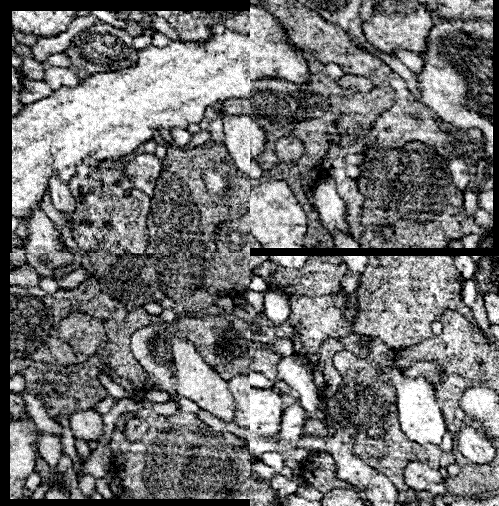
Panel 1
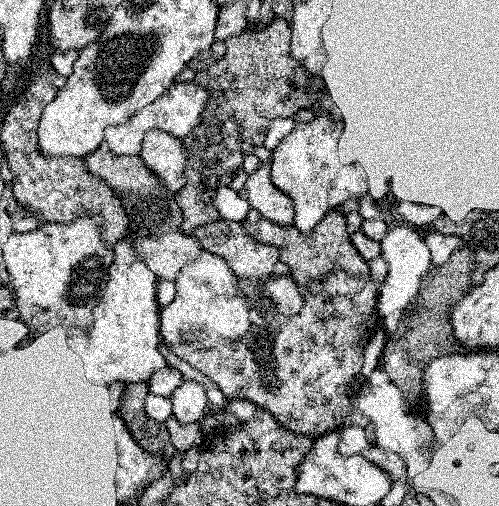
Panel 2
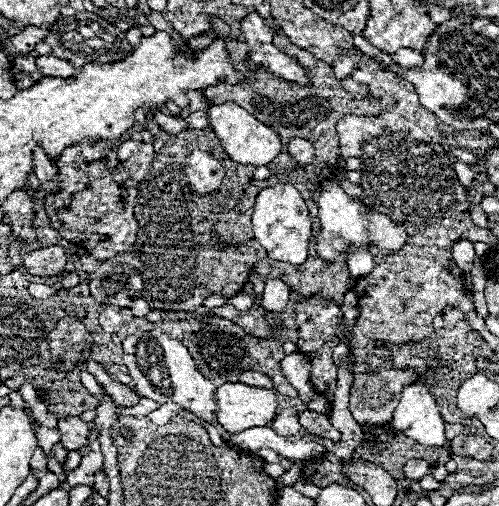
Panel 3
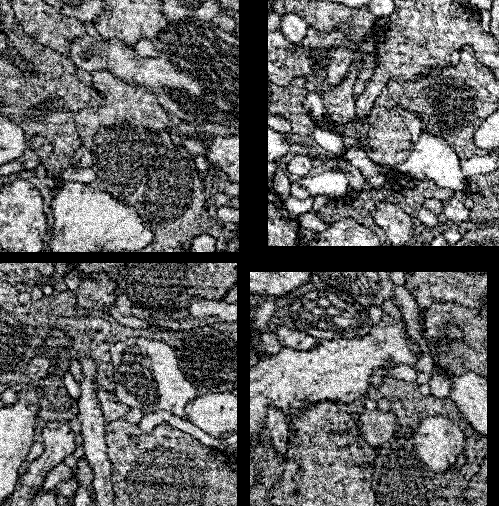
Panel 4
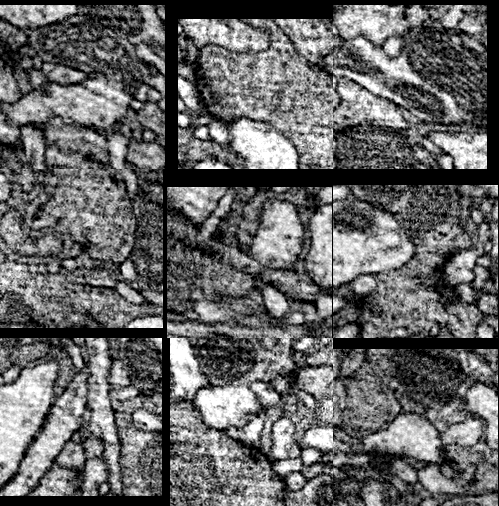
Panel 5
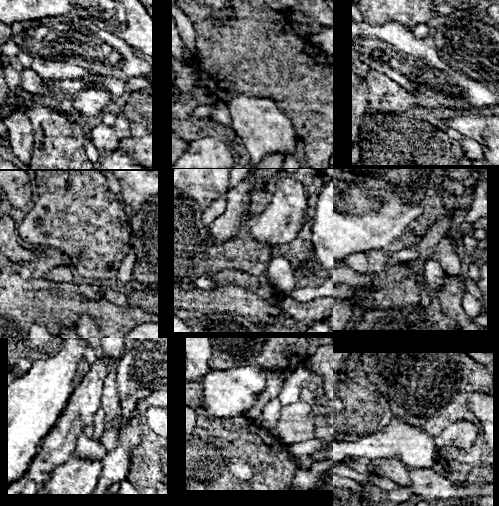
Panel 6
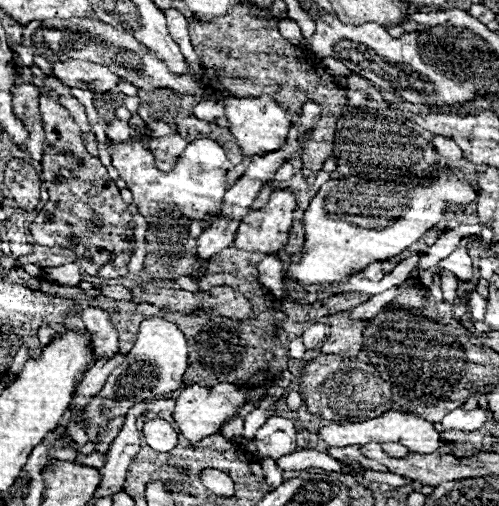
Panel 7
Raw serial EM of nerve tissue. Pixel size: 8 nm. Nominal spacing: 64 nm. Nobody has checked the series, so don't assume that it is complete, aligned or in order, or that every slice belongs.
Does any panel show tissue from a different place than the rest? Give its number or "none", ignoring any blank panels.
2

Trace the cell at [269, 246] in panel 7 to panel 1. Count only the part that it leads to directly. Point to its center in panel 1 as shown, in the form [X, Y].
[275, 217]

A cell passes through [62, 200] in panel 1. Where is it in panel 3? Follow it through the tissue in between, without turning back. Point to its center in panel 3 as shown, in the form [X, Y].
[45, 170]

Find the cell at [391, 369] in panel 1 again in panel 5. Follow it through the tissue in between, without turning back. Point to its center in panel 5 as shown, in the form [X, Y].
[409, 436]

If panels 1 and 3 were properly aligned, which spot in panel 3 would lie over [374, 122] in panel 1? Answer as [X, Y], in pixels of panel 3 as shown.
[380, 127]

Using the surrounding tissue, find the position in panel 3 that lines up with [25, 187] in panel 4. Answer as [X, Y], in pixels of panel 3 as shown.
[285, 189]

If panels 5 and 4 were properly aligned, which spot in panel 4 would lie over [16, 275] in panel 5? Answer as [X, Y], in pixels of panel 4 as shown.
[7, 294]

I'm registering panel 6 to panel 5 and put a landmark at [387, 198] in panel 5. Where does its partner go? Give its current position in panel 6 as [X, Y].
[376, 175]

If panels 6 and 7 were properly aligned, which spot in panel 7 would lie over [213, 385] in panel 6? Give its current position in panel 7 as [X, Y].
[194, 402]

